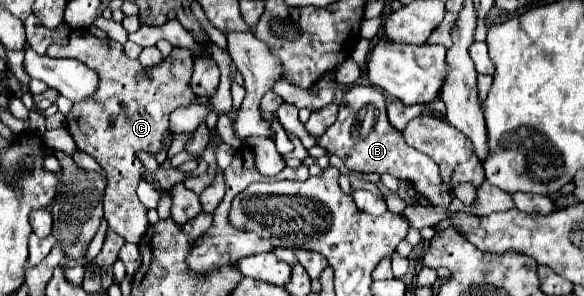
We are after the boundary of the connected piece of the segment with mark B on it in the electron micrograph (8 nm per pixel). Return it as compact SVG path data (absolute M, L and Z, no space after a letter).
M355 85L351 87L341 103L339 103L339 115L337 121L317 139L319 147L325 147L329 153L337 155L347 169L351 171L363 171L363 173L389 173L397 179L409 181L419 193L423 193L431 205L435 207L449 207L453 201L453 195L449 187L443 183L439 175L439 167L417 149L409 147L403 141L401 131L397 131L385 113L383 93L375 87Z

